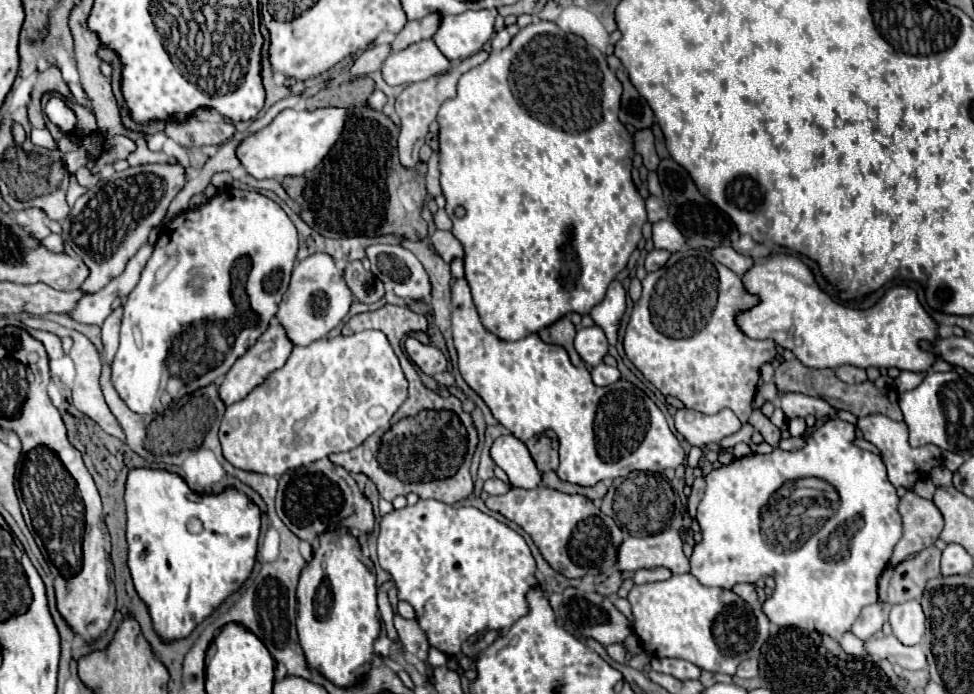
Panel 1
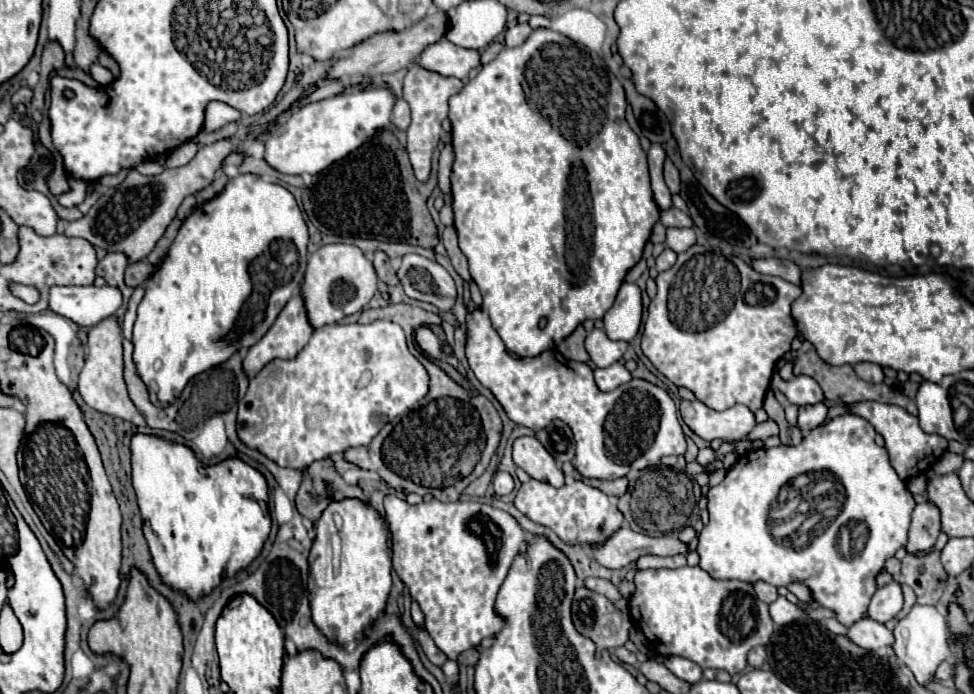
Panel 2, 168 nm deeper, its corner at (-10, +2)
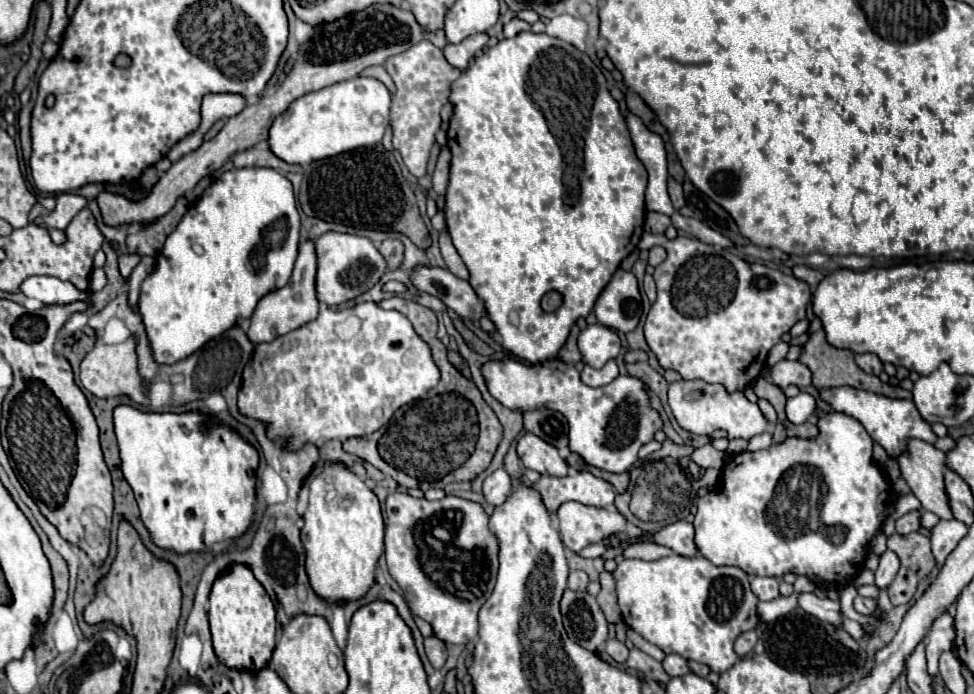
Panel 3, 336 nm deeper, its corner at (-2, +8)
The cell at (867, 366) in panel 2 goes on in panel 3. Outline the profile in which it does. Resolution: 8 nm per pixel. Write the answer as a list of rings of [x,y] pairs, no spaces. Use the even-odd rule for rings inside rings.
[[[855,354],[855,362],[867,374],[879,376],[879,372],[883,370],[883,362],[877,356],[873,356],[873,354]]]

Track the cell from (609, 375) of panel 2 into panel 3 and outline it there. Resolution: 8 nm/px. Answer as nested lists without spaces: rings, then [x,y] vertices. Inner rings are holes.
[[[609,360],[603,368],[593,368],[593,366],[585,364],[585,368],[581,370],[581,380],[587,386],[605,386],[611,380],[615,380],[617,376],[619,376],[619,370],[617,370],[615,360]]]

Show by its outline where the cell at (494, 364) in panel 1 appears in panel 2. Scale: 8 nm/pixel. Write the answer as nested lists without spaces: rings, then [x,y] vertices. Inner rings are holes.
[[[477,308],[467,314],[467,332],[467,360],[477,380],[493,392],[515,424],[535,432],[555,418],[569,424],[576,444],[573,464],[585,478],[611,480],[625,476],[629,470],[653,466],[663,456],[685,454],[687,444],[677,420],[675,402],[663,388],[633,378],[613,392],[601,392],[587,364],[579,362],[575,366],[557,350],[547,350],[535,358],[515,358],[505,350],[487,312]]]

